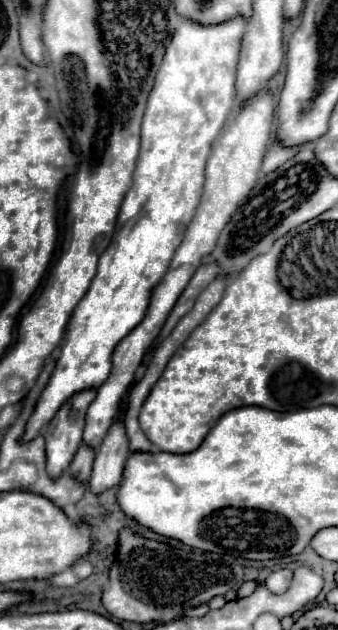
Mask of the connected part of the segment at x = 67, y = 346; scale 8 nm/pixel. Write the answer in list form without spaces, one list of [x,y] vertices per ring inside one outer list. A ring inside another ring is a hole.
[[[243,17],[209,27],[181,21],[167,45],[143,115],[141,153],[133,173],[133,187],[121,203],[111,243],[99,257],[97,275],[89,291],[77,303],[69,319],[61,355],[19,439],[19,443],[27,443],[49,425],[43,437],[47,475],[51,475],[51,479],[57,479],[69,469],[81,445],[85,411],[95,399],[95,389],[103,385],[111,373],[113,349],[141,323],[151,301],[151,291],[167,273],[171,257],[183,241],[187,223],[195,215],[203,193],[203,171],[211,143],[235,105],[235,69],[243,31]]]

